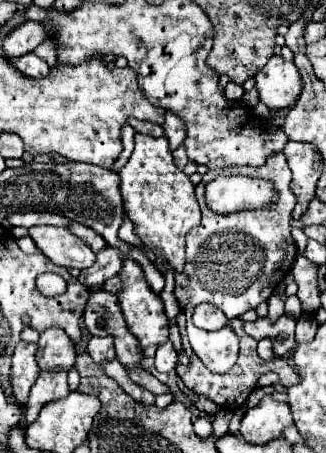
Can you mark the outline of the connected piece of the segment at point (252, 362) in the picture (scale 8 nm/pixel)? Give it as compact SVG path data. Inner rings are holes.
M231 319L229 325L231 325L231 329L237 333L237 337L239 337L239 347L241 347L241 349L239 349L239 359L237 359L237 363L235 363L233 369L227 371L225 375L215 375L215 373L211 373L211 371L197 359L197 355L191 351L189 343L183 341L183 355L189 357L189 363L185 363L185 365L183 365L183 363L177 363L175 369L177 369L177 375L183 379L183 383L185 383L191 391L195 391L195 393L199 393L199 395L211 399L213 403L221 405L223 409L237 411L237 409L241 409L239 405L243 405L243 403L247 401L247 397L251 395L251 391L255 389L257 379L259 379L263 373L267 373L267 371L279 373L279 383L285 385L285 387L291 387L293 383L297 383L297 373L295 373L293 367L289 367L289 363L287 363L285 359L275 357L275 359L263 361L263 359L257 355L257 339L253 339L253 337L249 337L249 335L243 335L243 329L241 329L241 327L243 327L243 321L241 321L241 319Z

